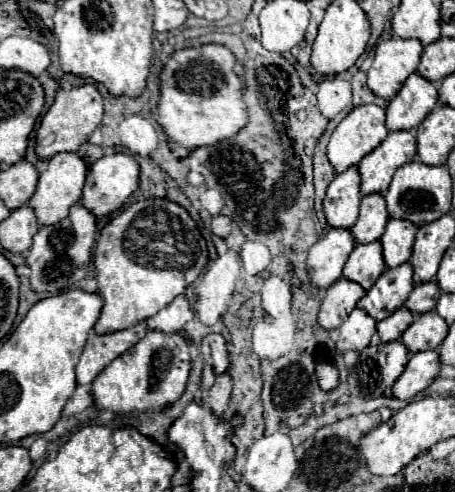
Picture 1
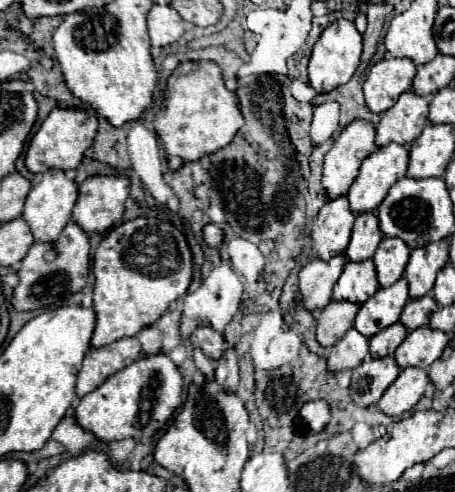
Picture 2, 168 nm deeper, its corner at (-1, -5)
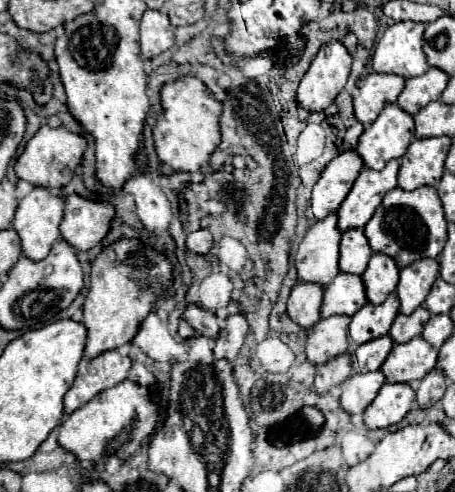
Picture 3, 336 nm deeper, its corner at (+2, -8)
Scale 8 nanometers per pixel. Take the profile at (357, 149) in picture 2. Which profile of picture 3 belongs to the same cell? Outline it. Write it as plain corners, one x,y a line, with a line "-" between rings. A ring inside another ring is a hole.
356,150
338,154
332,162
326,164
322,170
310,200
310,214
316,220
326,218
330,212
336,212
338,206
348,196
354,180
362,170
362,158

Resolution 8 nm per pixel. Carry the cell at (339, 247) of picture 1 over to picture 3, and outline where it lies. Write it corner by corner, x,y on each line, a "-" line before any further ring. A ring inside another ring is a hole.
298,282
288,298
288,316
302,328
310,328
320,320
324,288
312,282

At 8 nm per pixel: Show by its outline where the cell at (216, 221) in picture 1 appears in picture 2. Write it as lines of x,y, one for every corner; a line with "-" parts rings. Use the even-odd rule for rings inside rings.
209,223
203,227
203,241
209,247
219,247
223,243
223,231
215,223

